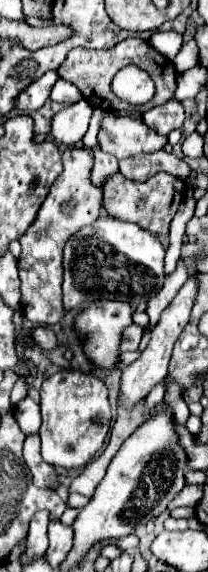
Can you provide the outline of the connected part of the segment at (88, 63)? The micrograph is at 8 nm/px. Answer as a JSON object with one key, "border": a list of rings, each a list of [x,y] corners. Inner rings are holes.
{"border":[[[127,38],[123,42],[119,42],[115,48],[103,52],[103,50],[87,50],[87,48],[73,48],[65,62],[59,66],[59,76],[73,82],[79,92],[83,94],[83,98],[95,106],[95,108],[105,108],[109,106],[111,112],[119,112],[119,110],[129,110],[131,104],[127,104],[125,100],[117,98],[111,90],[111,80],[113,76],[123,68],[123,66],[139,66],[141,70],[145,70],[153,82],[155,82],[155,96],[153,96],[153,106],[161,104],[161,102],[167,102],[173,98],[173,92],[175,92],[175,66],[169,58],[165,58],[163,54],[159,54],[153,46],[149,46],[149,42],[145,42],[143,38]]]}

